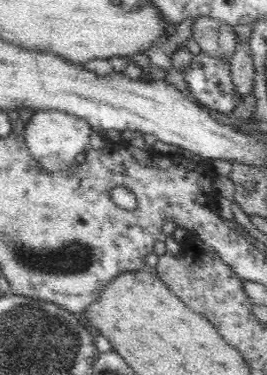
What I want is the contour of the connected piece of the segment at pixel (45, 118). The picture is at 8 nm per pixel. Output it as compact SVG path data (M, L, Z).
M38 109L25 125L25 144L41 169L46 173L56 173L56 171L66 171L76 162L78 153L89 150L89 139L93 131L93 127L82 118L58 110Z

